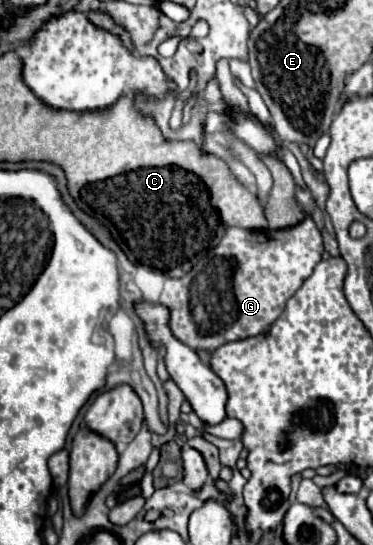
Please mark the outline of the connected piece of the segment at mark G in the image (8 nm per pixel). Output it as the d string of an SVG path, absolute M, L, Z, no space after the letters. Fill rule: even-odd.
M304 218L300 224L284 230L274 230L274 238L262 230L228 228L220 244L186 276L168 278L164 284L160 304L170 310L174 338L192 350L214 352L226 342L268 334L288 298L296 294L322 260L322 252L322 232L312 218Z

